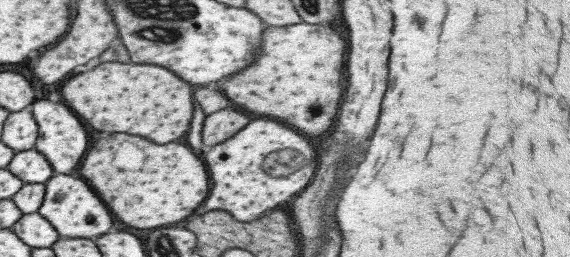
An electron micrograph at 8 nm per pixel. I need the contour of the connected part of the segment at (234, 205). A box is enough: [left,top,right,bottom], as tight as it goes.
[201,120,319,222]

